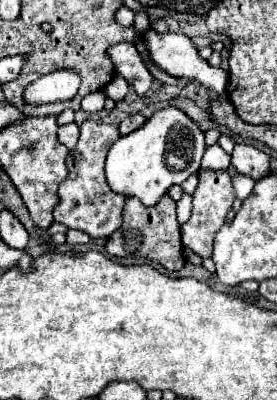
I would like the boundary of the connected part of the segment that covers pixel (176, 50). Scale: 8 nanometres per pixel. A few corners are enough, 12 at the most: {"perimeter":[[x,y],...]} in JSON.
{"perimeter":[[143,32],[155,66],[219,96],[228,72],[209,66],[185,34]]}

